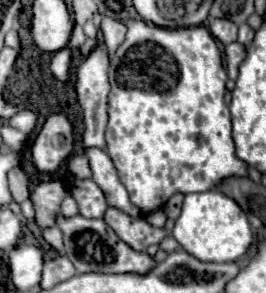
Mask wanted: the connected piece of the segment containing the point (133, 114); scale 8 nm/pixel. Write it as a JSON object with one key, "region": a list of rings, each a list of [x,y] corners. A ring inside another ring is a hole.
{"region":[[[142,19],[132,21],[128,25],[128,33],[126,33],[126,41],[120,47],[118,53],[120,61],[116,65],[110,65],[110,121],[108,121],[108,129],[106,129],[106,149],[110,159],[114,161],[114,167],[120,175],[122,185],[126,187],[130,199],[134,205],[138,205],[144,213],[150,213],[154,209],[164,207],[164,203],[174,195],[174,193],[198,193],[198,191],[208,191],[216,187],[216,179],[224,179],[224,175],[246,175],[248,165],[236,157],[234,153],[234,141],[232,141],[232,122],[228,105],[224,103],[224,83],[228,79],[224,67],[222,67],[222,57],[220,57],[220,49],[214,41],[214,37],[210,35],[210,31],[206,27],[184,27],[184,29],[164,29],[164,27],[156,27],[152,23],[146,23]]]}

